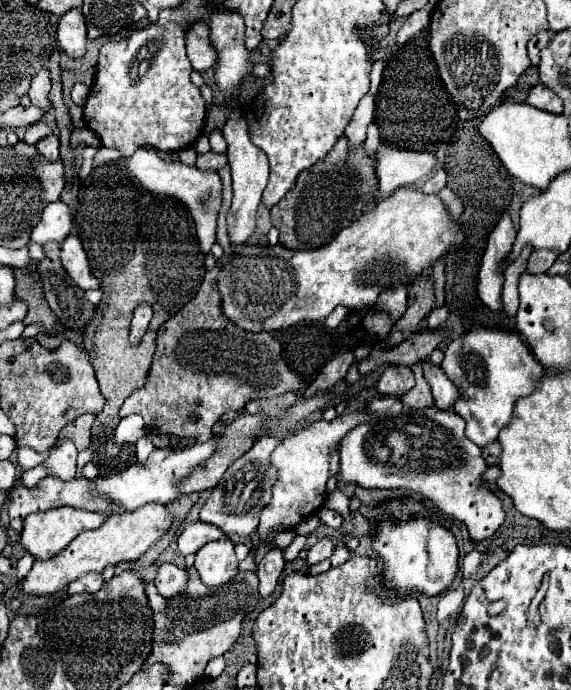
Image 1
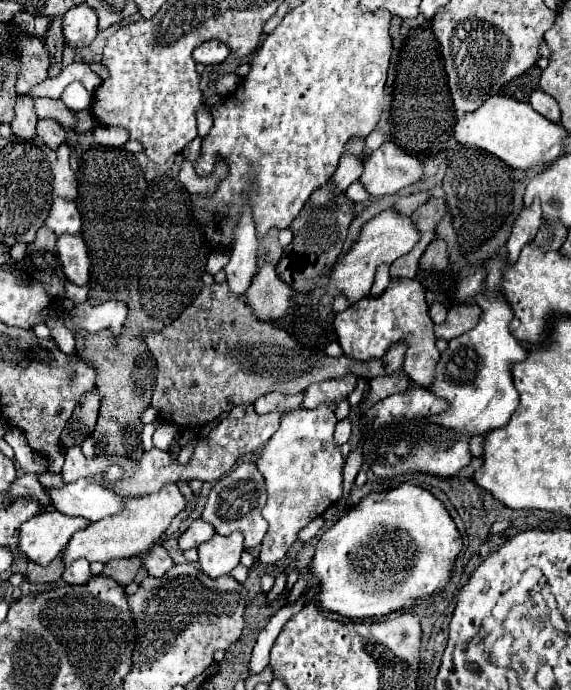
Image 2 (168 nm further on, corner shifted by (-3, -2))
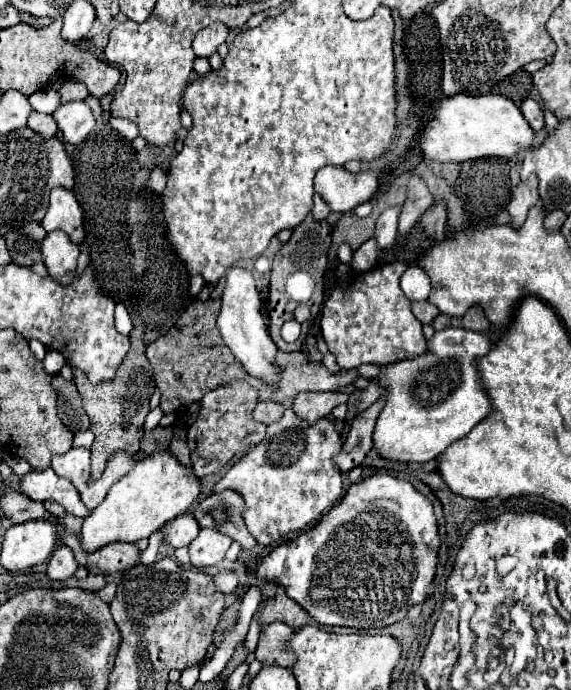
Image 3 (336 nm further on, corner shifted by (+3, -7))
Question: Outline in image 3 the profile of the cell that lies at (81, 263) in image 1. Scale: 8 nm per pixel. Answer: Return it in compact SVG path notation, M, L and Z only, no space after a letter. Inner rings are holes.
M53 231L41 241L41 255L49 277L59 285L69 285L77 269L79 247L63 231Z

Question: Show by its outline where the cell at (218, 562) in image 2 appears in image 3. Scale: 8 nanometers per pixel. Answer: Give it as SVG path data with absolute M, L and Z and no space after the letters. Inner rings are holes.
M201 529L197 539L189 543L189 557L191 565L195 567L211 567L219 565L225 557L225 551L229 549L231 539L227 535L221 535L213 529Z

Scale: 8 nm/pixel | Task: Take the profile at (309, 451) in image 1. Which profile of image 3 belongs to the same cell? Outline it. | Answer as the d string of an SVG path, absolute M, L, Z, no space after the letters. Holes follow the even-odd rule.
M285 409L283 417L277 423L271 423L267 427L265 439L253 447L249 453L245 453L215 485L213 493L221 493L225 489L233 489L239 495L243 495L245 509L243 517L247 523L247 529L253 533L257 543L275 547L283 539L287 539L295 531L303 531L327 513L341 497L343 497L343 481L341 471L333 457L341 451L341 437L333 429L333 421L323 417L317 421L317 425L309 425L303 419L295 415L293 409Z

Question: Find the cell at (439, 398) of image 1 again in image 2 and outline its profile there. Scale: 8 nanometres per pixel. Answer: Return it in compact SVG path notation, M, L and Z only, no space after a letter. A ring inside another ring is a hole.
M395 280L381 296L367 296L335 316L335 332L345 356L355 360L379 358L391 344L409 342L403 370L421 388L429 388L435 378L439 352L435 348L433 322L427 312L425 288L419 280Z

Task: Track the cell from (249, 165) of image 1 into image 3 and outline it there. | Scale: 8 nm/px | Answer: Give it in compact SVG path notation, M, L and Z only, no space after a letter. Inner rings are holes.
M241 267L229 269L225 291L221 297L221 313L217 319L217 327L221 331L223 341L233 351L235 359L245 367L245 371L251 377L265 379L265 383L277 385L277 381L279 381L279 367L275 361L277 347L267 333L265 319L261 315L261 297L259 297L259 291L255 287L253 275L247 269L241 269Z

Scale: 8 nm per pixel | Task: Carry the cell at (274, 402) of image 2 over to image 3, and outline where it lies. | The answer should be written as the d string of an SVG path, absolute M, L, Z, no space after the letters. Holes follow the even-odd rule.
M259 401L257 407L253 409L253 417L255 421L259 423L265 423L265 425L271 425L275 423L277 419L281 419L285 407L281 403L273 403L273 401Z

